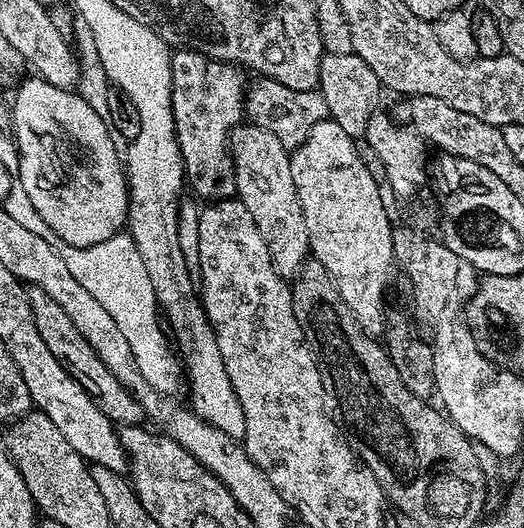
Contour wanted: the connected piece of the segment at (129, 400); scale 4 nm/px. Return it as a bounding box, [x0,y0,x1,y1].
[27,286,146,427]

